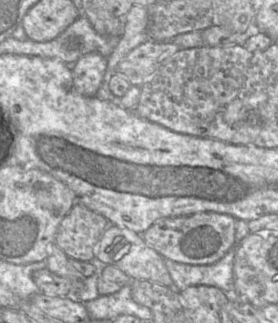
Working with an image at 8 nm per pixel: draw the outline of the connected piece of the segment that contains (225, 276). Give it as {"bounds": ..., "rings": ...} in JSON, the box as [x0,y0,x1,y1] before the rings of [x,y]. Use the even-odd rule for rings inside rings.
{"bounds":[165,220,249,293],"rings":[[[236,220],[234,245],[220,260],[210,265],[189,265],[165,259],[173,287],[183,291],[190,286],[206,285],[217,287],[225,293],[234,293],[234,258],[240,242],[249,233],[248,221]]]}

